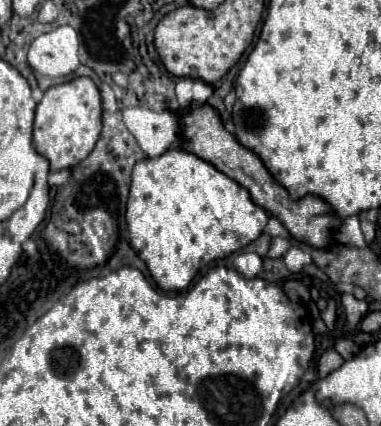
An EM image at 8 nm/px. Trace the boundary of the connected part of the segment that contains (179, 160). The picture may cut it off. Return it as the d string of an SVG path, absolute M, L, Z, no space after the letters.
M171 149L161 157L143 159L133 167L125 216L131 247L147 263L151 277L163 291L187 289L201 265L214 262L219 257L227 257L233 251L253 243L267 225L267 211L251 201L251 195L245 187L185 149Z

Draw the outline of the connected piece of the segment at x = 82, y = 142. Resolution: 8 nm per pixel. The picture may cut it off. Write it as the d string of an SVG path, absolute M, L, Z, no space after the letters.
M91 77L49 87L37 105L33 125L35 149L51 161L51 171L61 171L81 163L95 147L101 133L101 95Z

